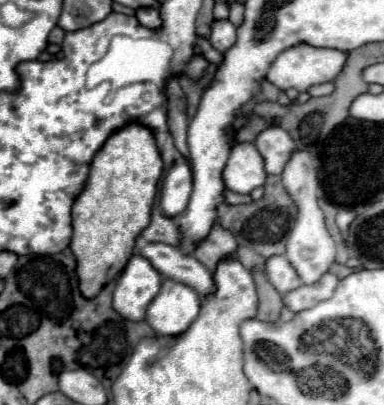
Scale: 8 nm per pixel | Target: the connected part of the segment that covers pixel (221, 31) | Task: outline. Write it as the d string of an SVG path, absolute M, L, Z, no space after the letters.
M215 21L213 29L211 29L211 35L209 35L209 41L217 51L225 53L237 41L235 25L229 23L229 21Z

